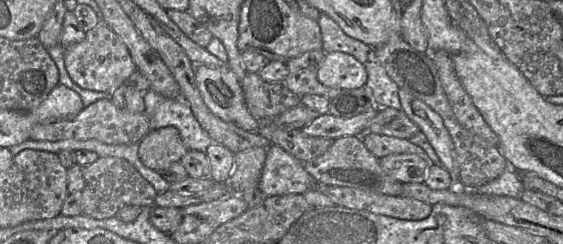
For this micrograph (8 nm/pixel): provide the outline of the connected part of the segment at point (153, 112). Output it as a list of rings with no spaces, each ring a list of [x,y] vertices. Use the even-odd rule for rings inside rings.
[[[148,89],[142,92],[142,97],[151,131],[167,126],[176,127],[188,150],[205,153],[207,147],[213,143],[182,96],[169,99]]]

